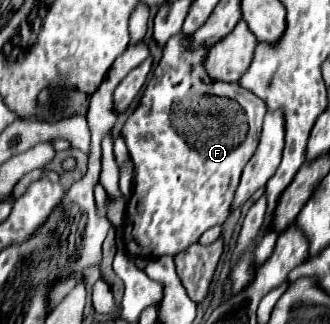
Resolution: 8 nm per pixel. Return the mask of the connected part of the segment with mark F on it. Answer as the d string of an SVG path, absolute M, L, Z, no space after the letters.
M174 35L174 39L164 47L162 59L154 69L138 107L132 111L120 133L136 169L134 193L126 203L122 223L124 243L134 259L176 255L196 243L206 229L222 225L230 215L230 203L240 181L240 173L258 149L258 133L262 131L266 105L240 85L216 83L214 87L214 81L210 83L202 67L206 51L208 49L188 51L184 35Z

